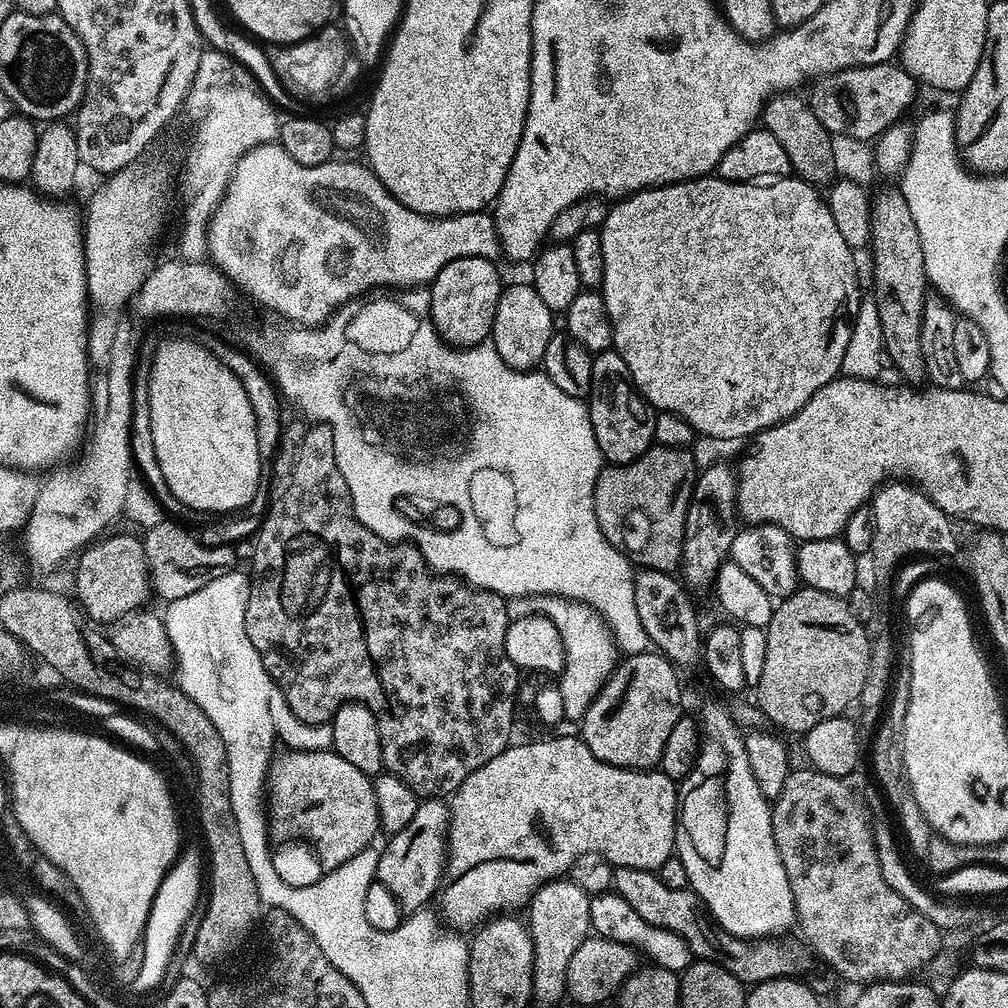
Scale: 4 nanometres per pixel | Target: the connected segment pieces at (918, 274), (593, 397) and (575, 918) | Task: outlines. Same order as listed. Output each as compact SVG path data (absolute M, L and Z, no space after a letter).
M892 186L885 192L872 196L872 238L870 253L872 252L872 290L870 296L876 300L878 317L882 326L884 350L890 364L905 376L907 383L919 385L926 373L922 352L922 324L924 301L930 295L930 285L926 274L926 262L922 258L922 238L918 238L918 226L914 226L914 218L910 215L910 206L906 206L906 198L900 193L899 187Z
M609 350L593 355L592 390L586 403L598 450L608 464L629 464L653 447L656 418L648 401L632 383L630 366L622 362L622 354Z
M571 878L549 880L548 883L538 889L526 905L526 923L528 932L534 942L534 986L532 987L533 1001L540 1004L556 1004L560 999L565 999L568 991L566 982L566 970L570 966L570 958L574 958L574 950L582 946L582 942L588 939L593 931L590 918L590 895L582 886Z

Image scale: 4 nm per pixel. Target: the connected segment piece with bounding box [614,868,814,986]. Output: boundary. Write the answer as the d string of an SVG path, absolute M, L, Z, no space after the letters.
M616 868L614 891L634 908L639 917L654 927L670 930L686 940L696 958L721 964L745 986L755 986L764 980L800 978L812 968L814 953L807 944L792 938L761 938L743 940L741 936L720 927L700 902L699 896L688 888L671 888L660 881L656 872Z

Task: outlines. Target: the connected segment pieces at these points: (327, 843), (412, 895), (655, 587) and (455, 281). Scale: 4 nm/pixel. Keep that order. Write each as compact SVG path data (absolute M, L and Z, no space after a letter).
M331 750L281 751L268 769L266 781L271 835L307 842L319 858L321 869L325 873L334 871L342 862L350 862L362 850L373 847L372 839L381 831L372 782L373 777Z
M421 799L414 818L403 830L391 833L388 845L383 845L376 880L400 903L404 914L421 911L428 899L437 895L446 876L448 862L448 825L450 808L443 799Z
M653 568L639 569L633 575L632 581L634 582L634 602L638 606L638 618L642 621L642 630L646 630L651 647L655 649L655 651L659 652L661 656L664 656L667 660L672 661L672 663L676 665L677 669L684 670L684 668L692 668L695 664L697 667L702 660L702 627L700 628L699 622L696 621L696 608L692 605L691 598L688 597L688 595L690 595L689 589L685 587L685 585L681 583L681 581L677 579L673 573L656 571Z
M458 258L446 266L442 266L439 274L432 279L430 295L428 296L428 310L434 322L434 326L444 337L447 343L453 346L471 346L483 344L492 335L494 326L494 314L498 310L502 283L500 284L500 272L497 265L486 258Z

